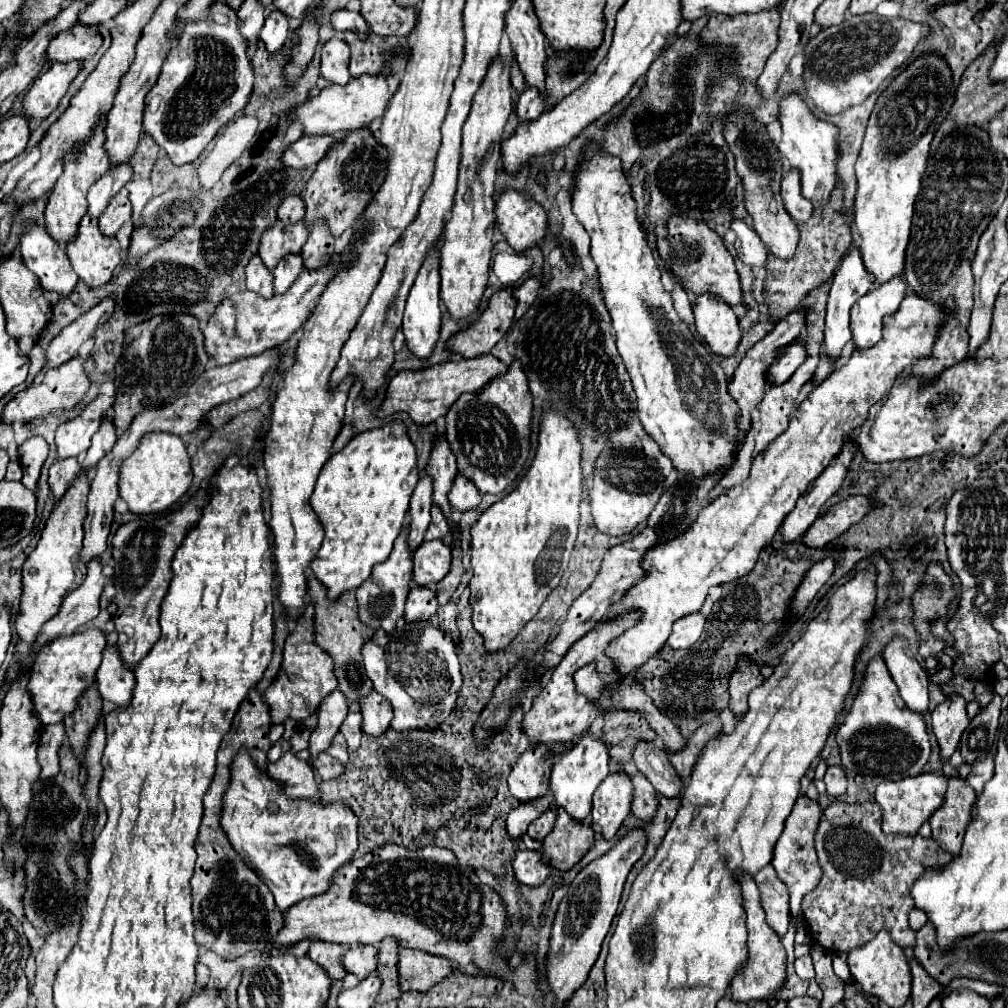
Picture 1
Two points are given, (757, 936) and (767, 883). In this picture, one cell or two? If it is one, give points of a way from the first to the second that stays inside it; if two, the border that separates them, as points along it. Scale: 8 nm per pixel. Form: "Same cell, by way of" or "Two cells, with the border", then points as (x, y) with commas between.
Two cells, with the border (754, 877), (756, 885), (760, 890), (761, 904), (766, 914), (766, 921), (781, 938)

